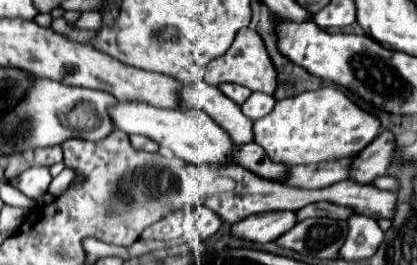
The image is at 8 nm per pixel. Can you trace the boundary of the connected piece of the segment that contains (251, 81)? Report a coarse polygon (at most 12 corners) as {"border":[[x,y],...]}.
{"border":[[250,27],[208,63],[208,85],[272,95],[276,69]]}

